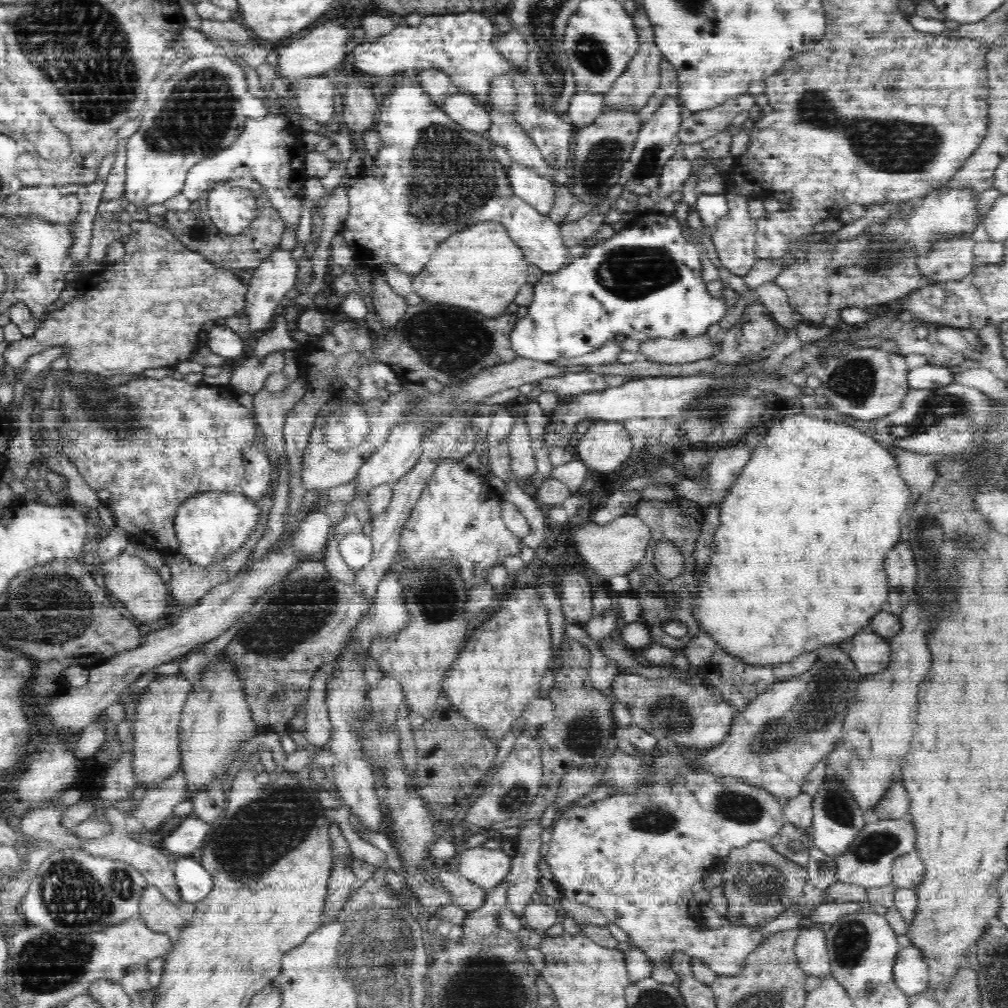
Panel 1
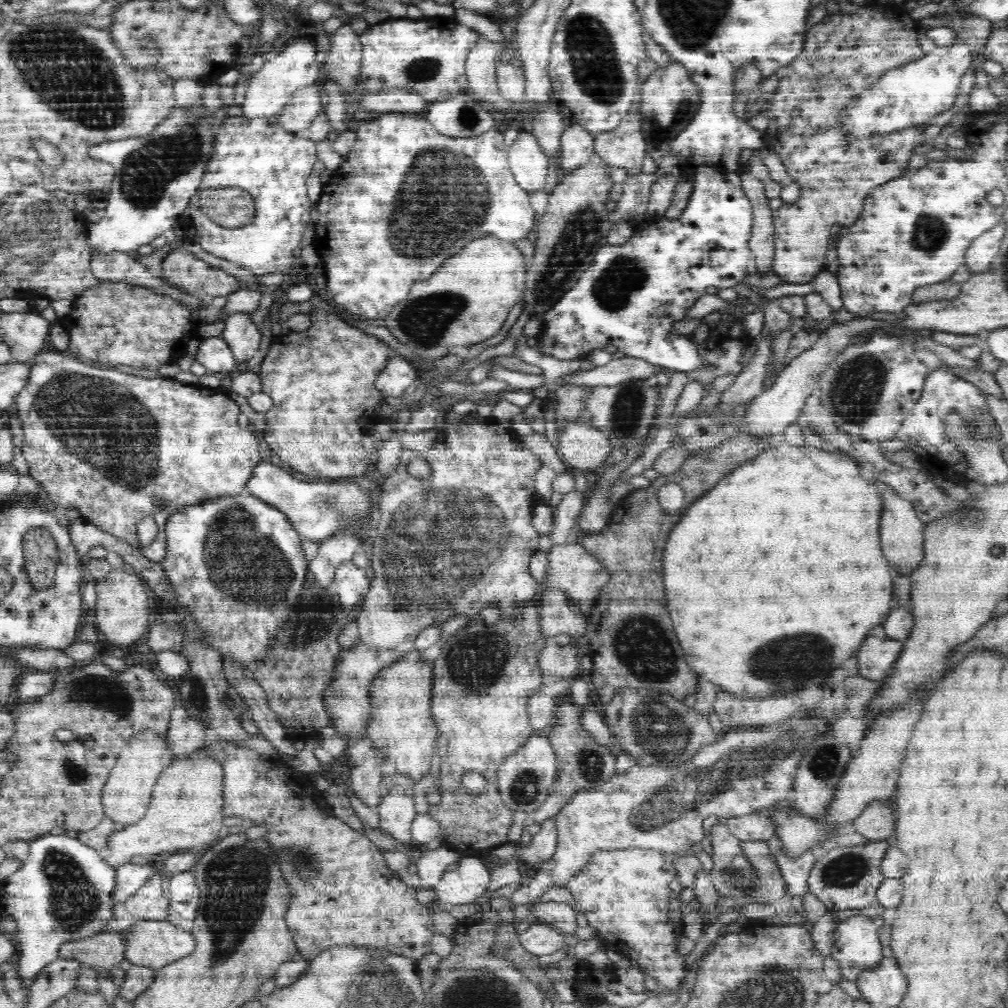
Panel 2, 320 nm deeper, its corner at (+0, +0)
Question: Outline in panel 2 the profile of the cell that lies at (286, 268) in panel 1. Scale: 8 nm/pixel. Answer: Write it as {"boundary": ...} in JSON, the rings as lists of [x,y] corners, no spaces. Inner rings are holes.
{"boundary":[[[240,312],[226,318],[225,329],[220,336],[228,343],[238,363],[254,358],[262,340],[262,334],[250,320],[250,315]]]}

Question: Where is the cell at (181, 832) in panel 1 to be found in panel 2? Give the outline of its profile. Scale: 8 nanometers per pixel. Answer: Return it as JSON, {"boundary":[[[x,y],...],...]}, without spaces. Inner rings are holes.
{"boundary":[[[133,863],[118,866],[116,869],[116,892],[113,894],[113,902],[125,904],[126,900],[132,896],[152,875],[161,874],[161,866],[156,869],[157,864],[136,865]]]}

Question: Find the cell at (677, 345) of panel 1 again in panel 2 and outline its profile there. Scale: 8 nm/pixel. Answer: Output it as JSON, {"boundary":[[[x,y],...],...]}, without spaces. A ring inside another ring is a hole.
{"boundary":[[[624,355],[622,358],[614,358],[603,366],[595,367],[587,371],[570,373],[564,377],[565,386],[616,386],[623,382],[636,379],[646,379],[664,369],[656,369],[658,364],[652,364],[643,358],[634,358]]]}

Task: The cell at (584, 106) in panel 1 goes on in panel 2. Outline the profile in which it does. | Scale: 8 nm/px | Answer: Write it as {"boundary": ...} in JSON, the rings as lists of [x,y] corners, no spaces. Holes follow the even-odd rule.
{"boundary":[[[578,123],[568,124],[568,126],[562,136],[561,171],[563,176],[568,176],[578,166],[584,166],[595,152],[594,136],[582,129]]]}

